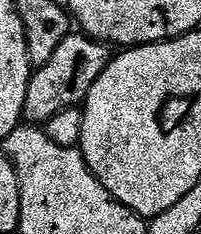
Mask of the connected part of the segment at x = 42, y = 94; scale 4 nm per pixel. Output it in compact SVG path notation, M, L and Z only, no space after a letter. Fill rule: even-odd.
M71 34L55 50L55 55L49 59L47 66L36 69L30 75L25 99L24 119L34 126L43 126L59 110L67 110L84 105L85 95L95 86L99 74L109 64L111 52L99 40L91 40L84 34Z

